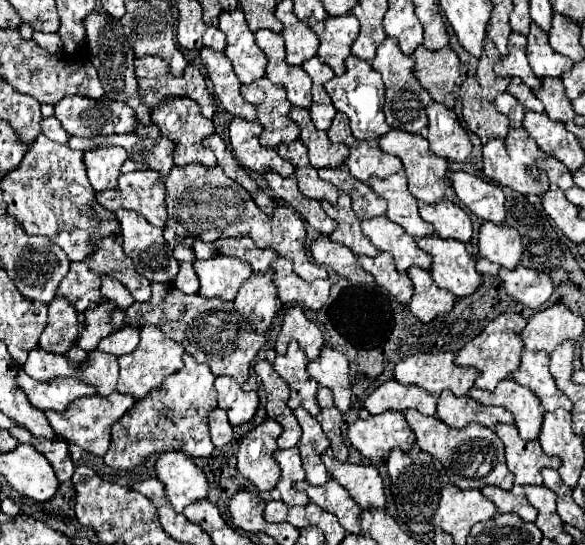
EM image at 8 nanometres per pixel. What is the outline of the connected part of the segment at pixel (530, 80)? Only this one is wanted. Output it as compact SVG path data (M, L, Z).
M515 32L509 36L509 56L495 64L495 74L503 78L519 76L531 90L541 88L541 80L533 74L533 70L529 70L529 62L525 56L525 36Z

